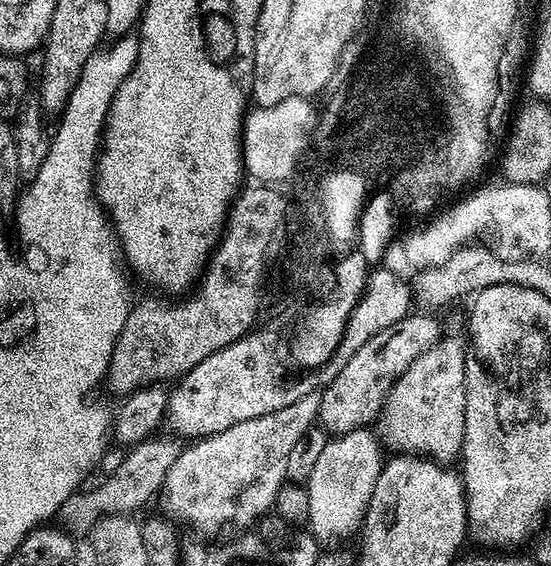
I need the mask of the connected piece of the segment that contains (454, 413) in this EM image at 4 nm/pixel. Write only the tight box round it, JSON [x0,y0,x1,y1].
[375,335,467,462]

